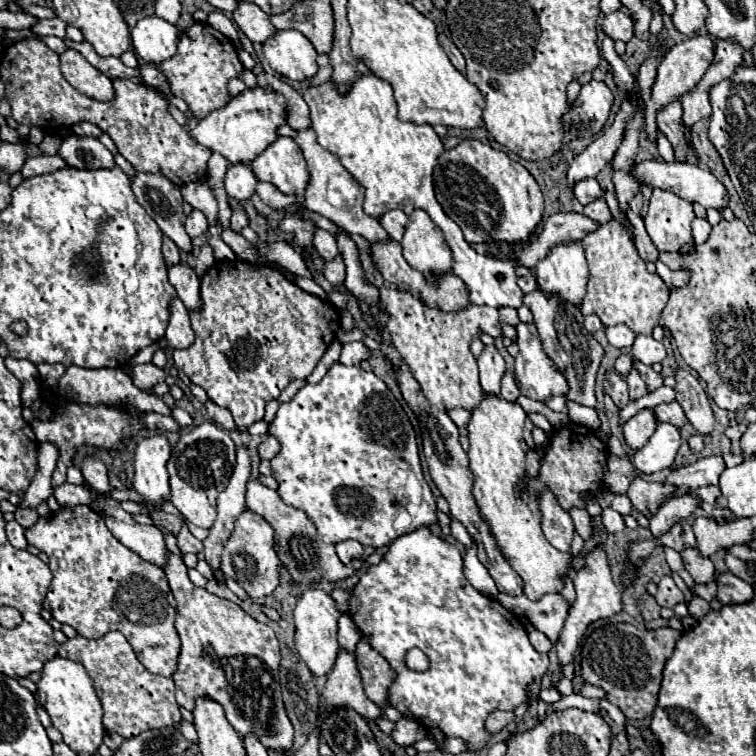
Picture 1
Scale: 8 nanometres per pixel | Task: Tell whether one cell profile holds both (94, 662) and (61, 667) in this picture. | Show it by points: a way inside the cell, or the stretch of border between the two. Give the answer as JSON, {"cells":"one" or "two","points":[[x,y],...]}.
{"cells":"two","points":[[57,655],[61,656],[61,658],[70,658],[75,660],[75,662],[80,662],[93,679],[96,690]]}

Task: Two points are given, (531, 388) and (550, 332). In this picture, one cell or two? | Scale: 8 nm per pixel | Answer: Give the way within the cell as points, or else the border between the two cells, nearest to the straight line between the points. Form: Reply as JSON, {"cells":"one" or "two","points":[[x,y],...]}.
{"cells":"two","points":[[533,322],[539,331],[543,348],[552,357],[553,362],[564,371],[569,381],[569,391],[566,397]]}

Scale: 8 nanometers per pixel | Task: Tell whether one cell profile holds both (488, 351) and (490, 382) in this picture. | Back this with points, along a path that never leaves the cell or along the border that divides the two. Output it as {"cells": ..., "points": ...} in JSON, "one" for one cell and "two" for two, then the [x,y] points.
{"cells":"one","points":[[490,367]]}

